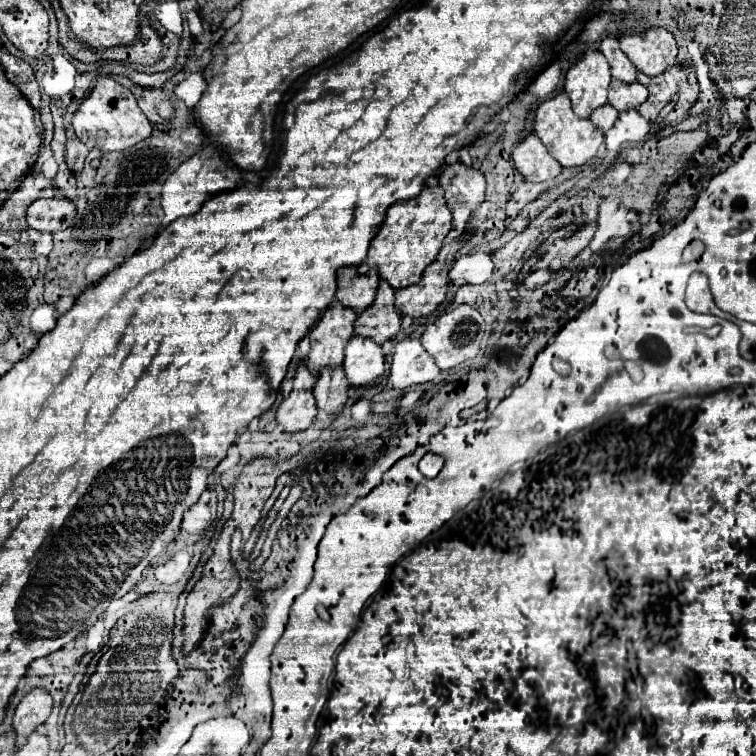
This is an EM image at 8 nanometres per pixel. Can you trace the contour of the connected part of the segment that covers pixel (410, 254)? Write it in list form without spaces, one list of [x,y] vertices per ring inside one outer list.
[[[426,186],[416,198],[396,202],[390,206],[384,226],[370,244],[366,264],[376,268],[380,278],[390,282],[394,290],[420,282],[420,276],[428,264],[432,264],[442,248],[444,238],[452,230],[452,212],[444,200],[442,186]]]

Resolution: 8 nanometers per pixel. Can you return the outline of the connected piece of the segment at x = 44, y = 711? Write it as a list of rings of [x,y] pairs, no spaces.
[[[34,688],[22,698],[22,702],[14,712],[14,732],[18,748],[26,744],[28,736],[36,730],[36,726],[46,722],[50,712],[52,712],[52,696],[46,690]]]

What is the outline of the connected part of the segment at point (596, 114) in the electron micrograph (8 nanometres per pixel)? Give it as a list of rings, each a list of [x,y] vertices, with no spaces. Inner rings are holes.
[[[604,104],[604,106],[596,108],[596,110],[592,112],[592,116],[590,116],[590,120],[592,120],[600,130],[604,130],[604,132],[608,132],[608,130],[614,126],[616,118],[618,118],[618,112],[616,112],[610,104]]]

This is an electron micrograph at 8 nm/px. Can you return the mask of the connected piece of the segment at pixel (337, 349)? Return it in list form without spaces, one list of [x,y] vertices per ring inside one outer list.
[[[338,300],[328,304],[326,312],[320,316],[318,324],[310,332],[310,354],[306,364],[312,372],[320,372],[324,368],[340,366],[344,358],[344,348],[348,338],[354,334],[354,322],[358,314]]]

